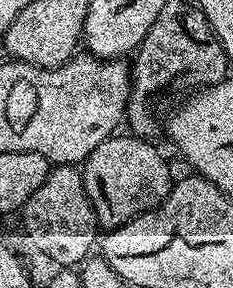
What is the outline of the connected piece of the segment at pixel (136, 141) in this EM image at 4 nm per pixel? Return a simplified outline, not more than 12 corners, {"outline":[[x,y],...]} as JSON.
{"outline":[[112,136],[81,166],[104,231],[159,206],[168,159],[143,136]]}

